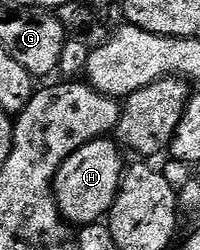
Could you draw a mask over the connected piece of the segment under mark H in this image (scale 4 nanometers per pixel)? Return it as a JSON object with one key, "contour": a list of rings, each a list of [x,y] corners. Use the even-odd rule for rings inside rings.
{"contour":[[[103,138],[88,142],[63,162],[54,179],[54,197],[67,224],[97,224],[109,213],[122,185],[122,155],[123,149],[113,139]]]}

